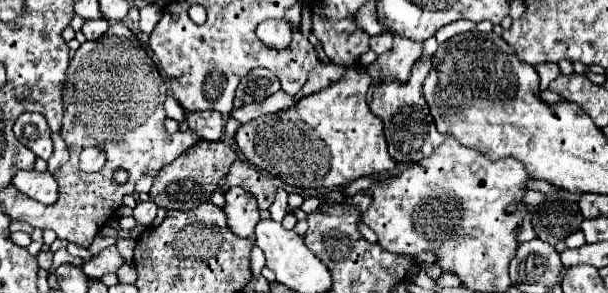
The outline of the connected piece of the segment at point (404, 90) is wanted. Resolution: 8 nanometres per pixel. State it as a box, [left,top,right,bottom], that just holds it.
[369,57,447,163]

